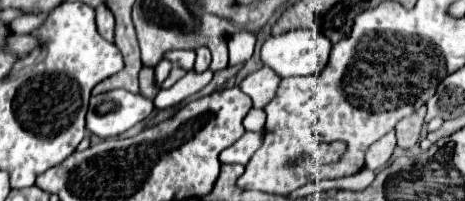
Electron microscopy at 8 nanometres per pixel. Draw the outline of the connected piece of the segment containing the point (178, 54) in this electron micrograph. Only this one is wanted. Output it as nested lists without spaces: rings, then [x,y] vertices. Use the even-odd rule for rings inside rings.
[[[173,50],[164,55],[164,59],[168,59],[168,61],[186,71],[194,68],[195,58],[196,54],[192,50]]]

